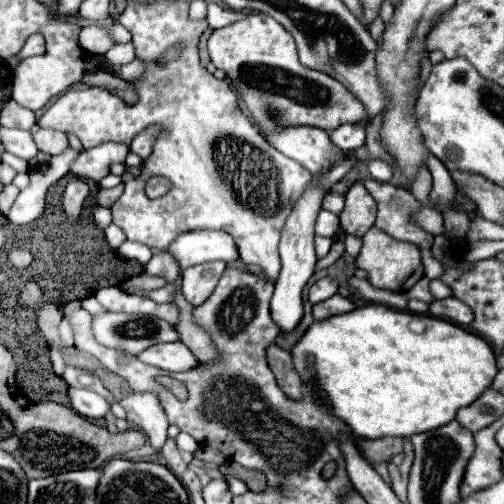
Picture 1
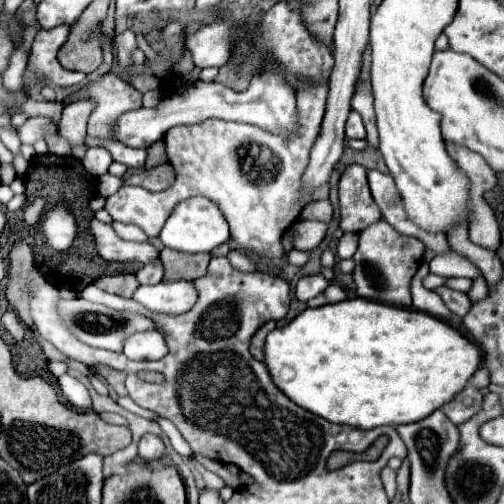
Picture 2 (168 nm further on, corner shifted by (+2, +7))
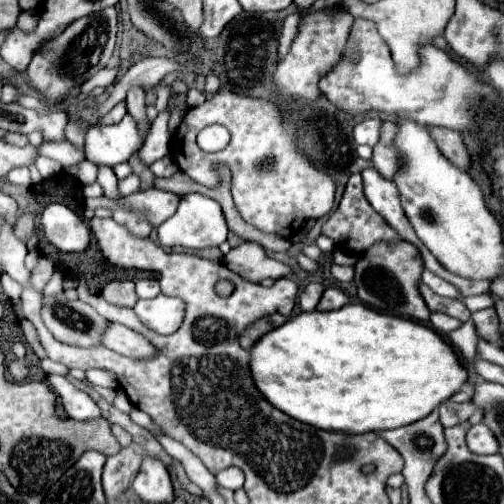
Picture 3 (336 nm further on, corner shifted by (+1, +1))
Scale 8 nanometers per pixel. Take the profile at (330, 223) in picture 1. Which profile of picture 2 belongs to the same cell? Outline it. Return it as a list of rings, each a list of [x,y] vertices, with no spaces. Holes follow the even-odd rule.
[[[301,221],[295,229],[295,249],[299,251],[309,251],[309,249],[315,249],[323,237],[325,237],[325,231],[327,231],[327,223],[321,223],[321,221]]]

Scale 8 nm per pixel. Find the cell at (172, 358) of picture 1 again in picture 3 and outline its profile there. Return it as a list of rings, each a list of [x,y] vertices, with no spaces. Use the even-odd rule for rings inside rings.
[[[112,323],[102,339],[102,345],[130,359],[152,359],[156,349],[144,337],[120,323]]]

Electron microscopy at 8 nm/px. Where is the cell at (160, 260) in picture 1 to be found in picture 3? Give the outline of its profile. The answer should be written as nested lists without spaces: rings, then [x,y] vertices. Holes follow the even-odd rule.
[[[140,279],[136,283],[136,293],[140,299],[152,299],[152,297],[160,295],[160,285],[154,279]]]

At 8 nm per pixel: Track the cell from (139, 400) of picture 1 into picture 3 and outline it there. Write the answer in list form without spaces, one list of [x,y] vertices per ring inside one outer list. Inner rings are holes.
[[[146,455],[132,483],[132,491],[146,503],[172,501],[174,489],[172,489],[168,467],[160,459]]]

